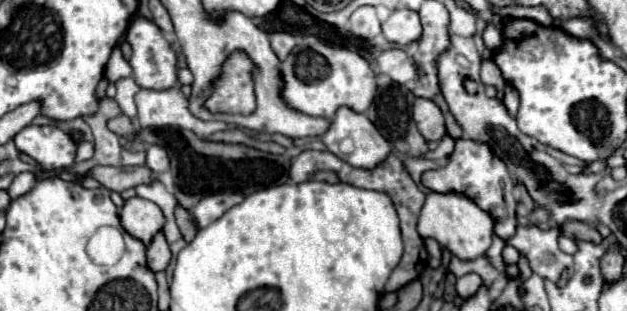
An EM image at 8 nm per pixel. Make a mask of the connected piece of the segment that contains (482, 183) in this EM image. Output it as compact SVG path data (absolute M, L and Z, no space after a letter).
M458 139L456 141L456 149L448 159L448 165L436 171L428 171L422 175L422 183L438 193L448 193L448 191L456 191L456 193L466 193L472 201L476 201L476 205L484 211L492 211L492 219L496 219L496 235L502 239L508 239L514 235L516 231L516 199L512 195L514 183L512 177L508 173L506 163L496 157L490 149L488 143L476 143L474 139Z

